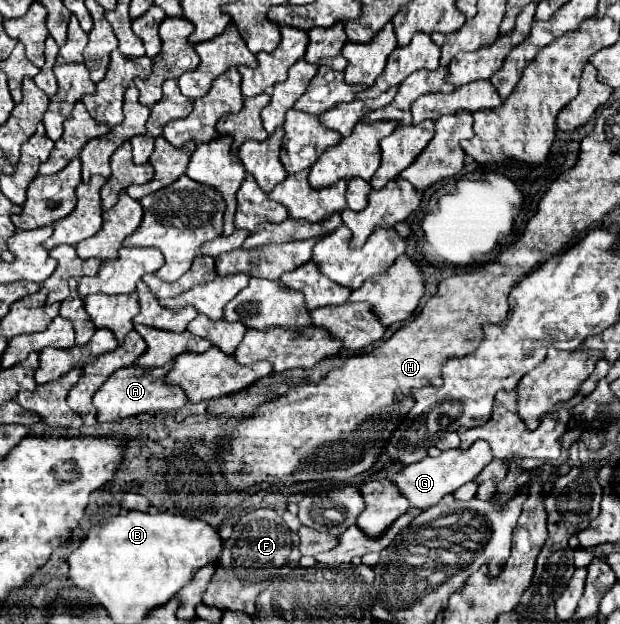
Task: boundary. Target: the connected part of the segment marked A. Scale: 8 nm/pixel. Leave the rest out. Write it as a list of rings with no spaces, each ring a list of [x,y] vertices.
[[[171,363],[161,367],[161,369],[141,369],[141,367],[125,367],[115,371],[113,375],[107,377],[107,381],[101,385],[101,389],[97,389],[97,393],[93,395],[93,407],[97,411],[97,421],[105,423],[105,421],[121,421],[139,413],[147,413],[147,411],[173,411],[183,407],[185,401],[185,393],[181,393],[181,389],[169,389],[161,377],[165,371],[171,369]]]

